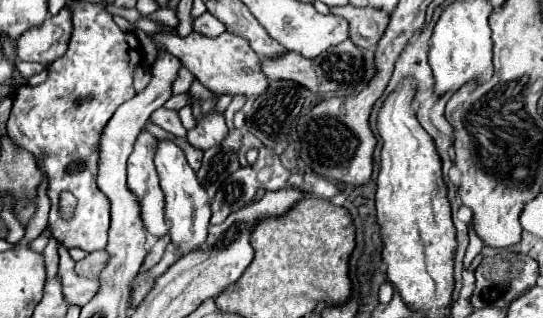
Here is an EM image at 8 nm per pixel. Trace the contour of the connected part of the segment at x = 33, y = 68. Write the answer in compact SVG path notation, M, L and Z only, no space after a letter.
M18 61L16 68L21 76L24 78L30 78L34 74L41 72L43 70L43 66L39 63L32 63L32 62L24 62Z

